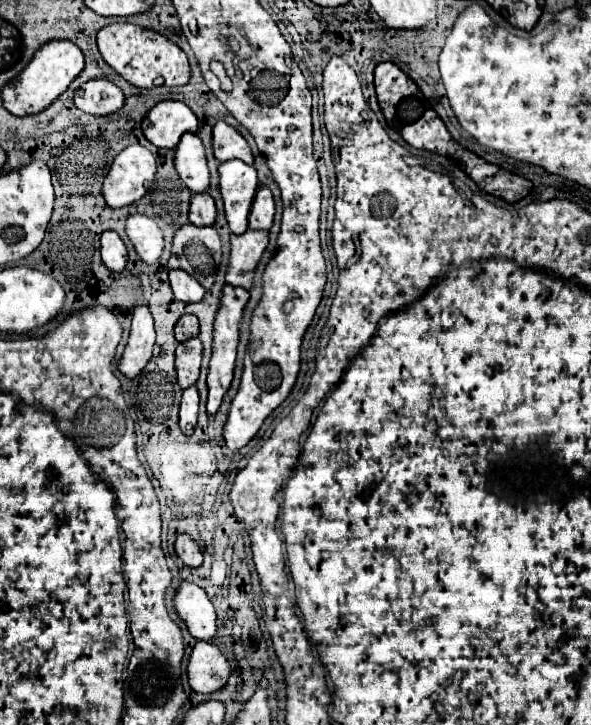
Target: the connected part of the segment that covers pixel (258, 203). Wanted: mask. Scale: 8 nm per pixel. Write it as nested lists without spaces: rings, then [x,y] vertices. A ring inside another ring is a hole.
[[[265,186],[259,188],[255,194],[255,204],[251,208],[249,216],[249,228],[251,230],[271,230],[273,226],[273,216],[275,216],[275,206],[273,206],[273,194]]]

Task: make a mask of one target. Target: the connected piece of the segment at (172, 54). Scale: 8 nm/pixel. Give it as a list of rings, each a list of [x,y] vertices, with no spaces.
[[[109,24],[97,34],[97,46],[103,60],[137,88],[151,90],[157,76],[165,78],[165,86],[183,86],[189,82],[191,70],[185,52],[153,30],[145,30],[135,24]]]

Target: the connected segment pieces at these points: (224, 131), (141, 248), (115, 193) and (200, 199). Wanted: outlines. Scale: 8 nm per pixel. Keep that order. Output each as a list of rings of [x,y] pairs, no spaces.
[[[217,122],[213,128],[213,150],[219,162],[227,160],[243,160],[245,164],[253,164],[253,154],[247,140],[229,124]]]
[[[139,212],[127,218],[127,238],[145,264],[155,264],[165,248],[161,228],[155,224],[155,220]]]
[[[127,146],[111,164],[103,182],[103,198],[111,208],[141,200],[155,180],[155,156],[143,146]]]
[[[209,194],[191,198],[191,208],[189,208],[191,224],[195,224],[195,226],[213,226],[215,218],[217,218],[217,208],[215,208],[215,202]]]

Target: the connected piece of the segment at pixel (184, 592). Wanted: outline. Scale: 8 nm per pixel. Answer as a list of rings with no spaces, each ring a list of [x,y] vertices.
[[[183,582],[175,596],[175,608],[179,616],[187,622],[189,634],[195,640],[213,640],[217,634],[217,614],[207,598],[205,590],[197,584]]]

